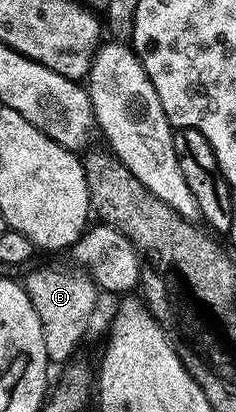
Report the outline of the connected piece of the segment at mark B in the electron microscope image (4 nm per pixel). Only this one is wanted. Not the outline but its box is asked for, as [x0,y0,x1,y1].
[25,266,101,364]

